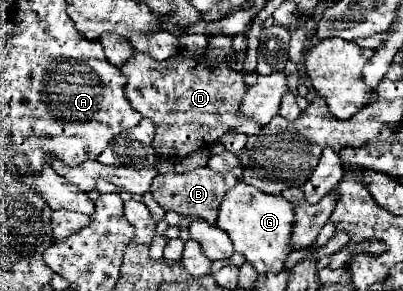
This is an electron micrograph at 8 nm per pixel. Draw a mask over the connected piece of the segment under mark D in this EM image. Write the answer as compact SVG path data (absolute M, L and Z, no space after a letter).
M135 53L121 71L129 79L125 97L135 111L155 123L153 149L159 157L181 159L197 149L213 145L227 131L253 135L263 129L239 113L247 87L243 83L243 75L229 69L229 65L213 69L207 65L205 57L187 59L183 55L175 55L167 61L155 61L145 53Z

